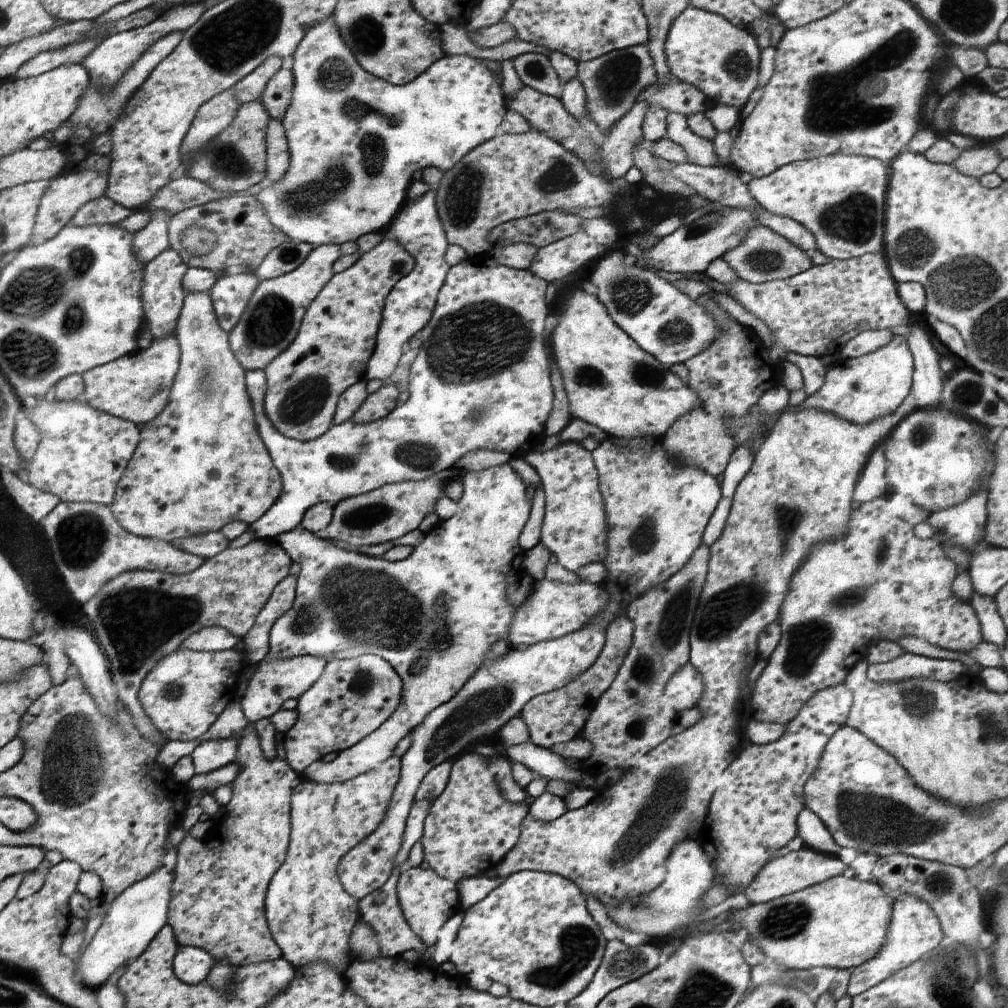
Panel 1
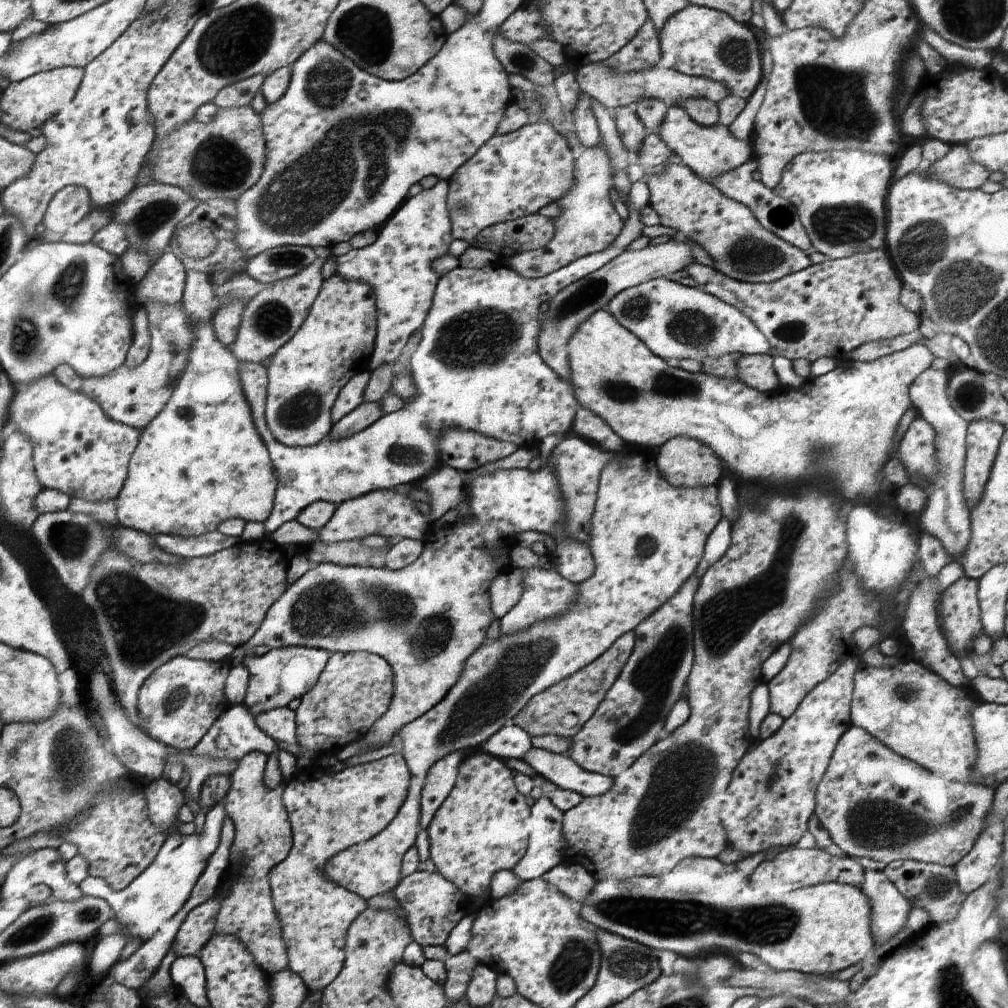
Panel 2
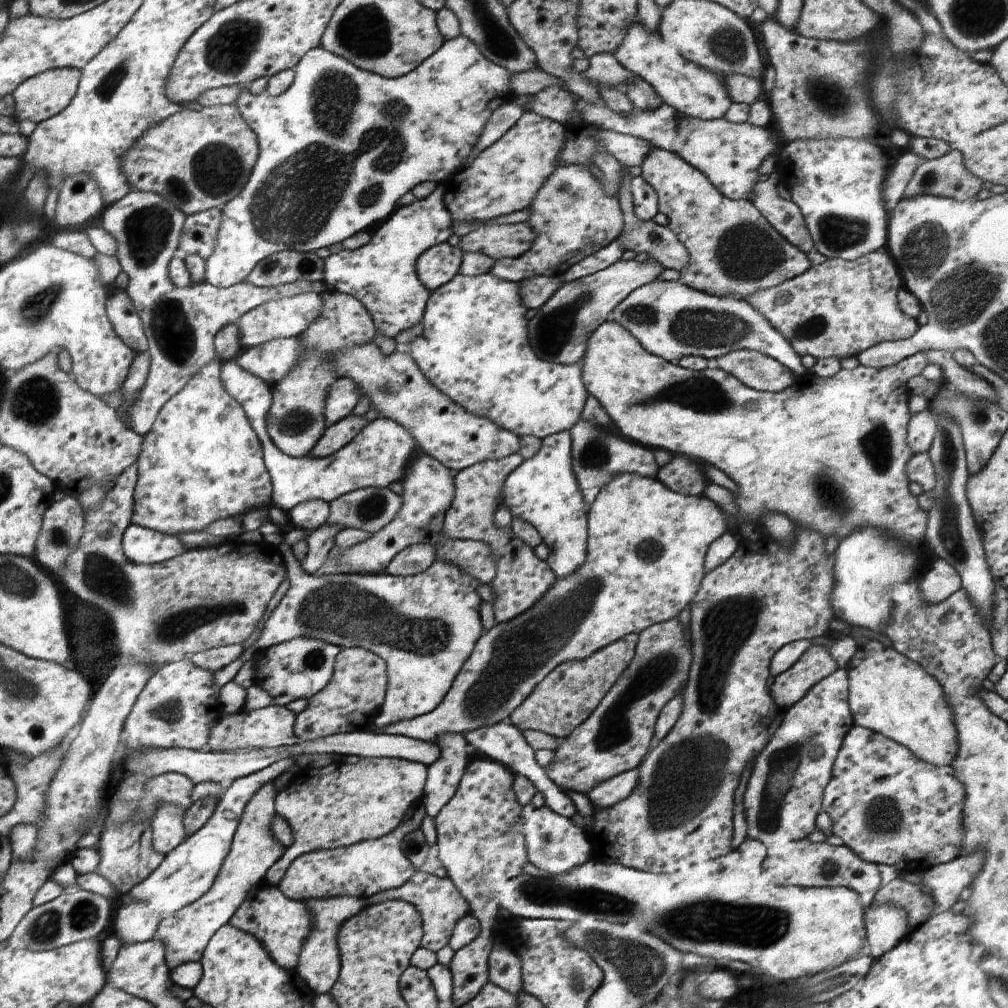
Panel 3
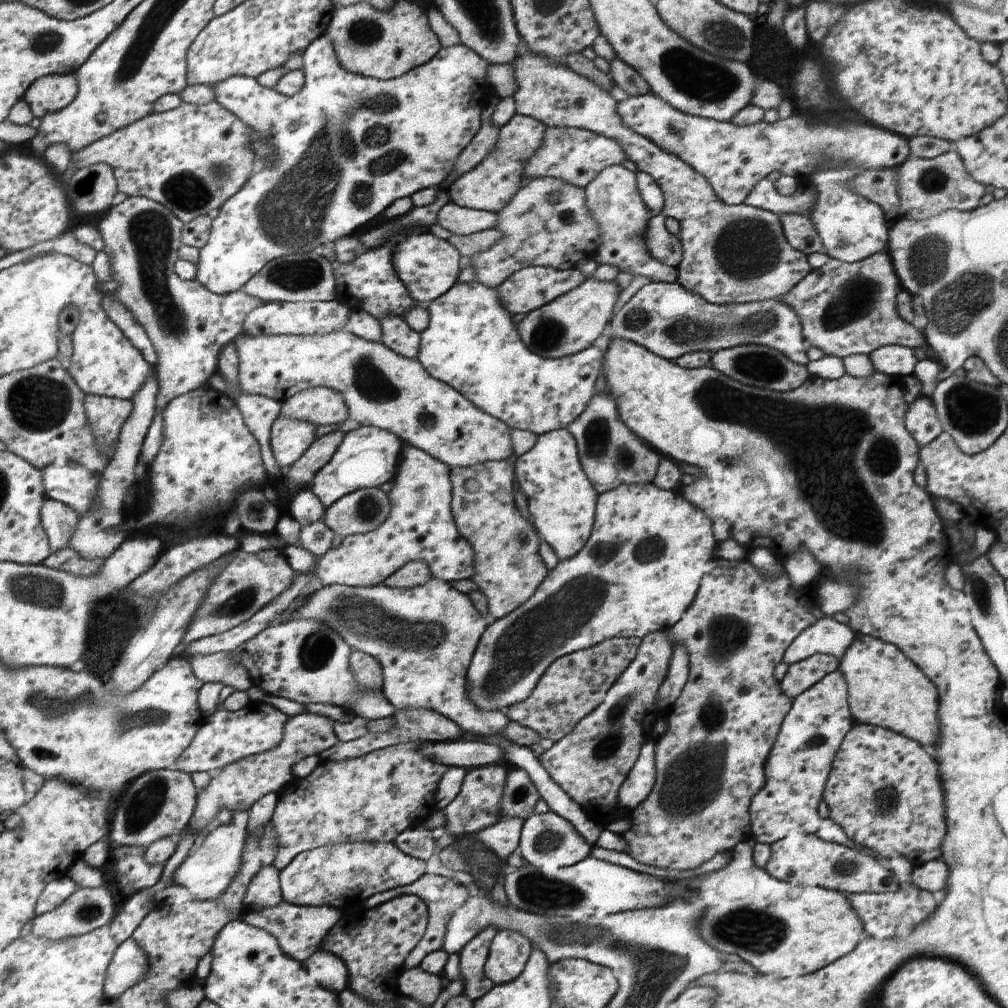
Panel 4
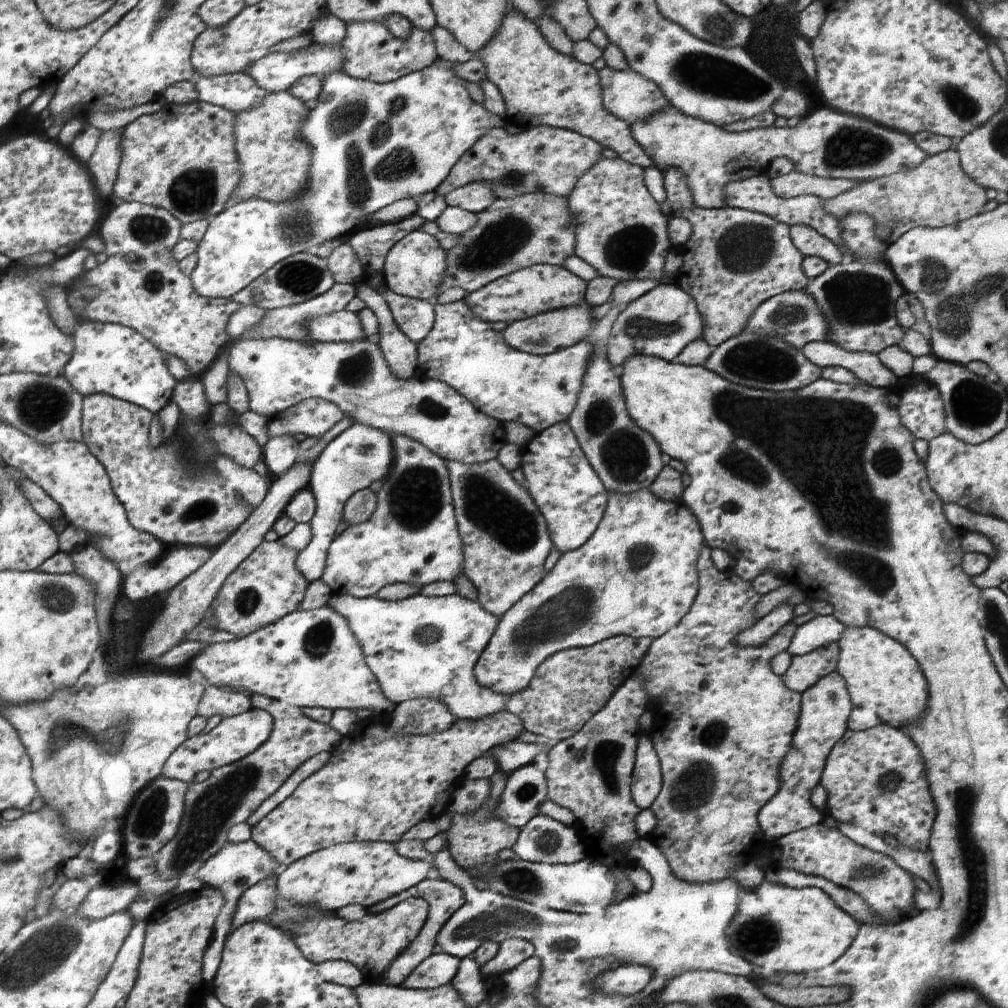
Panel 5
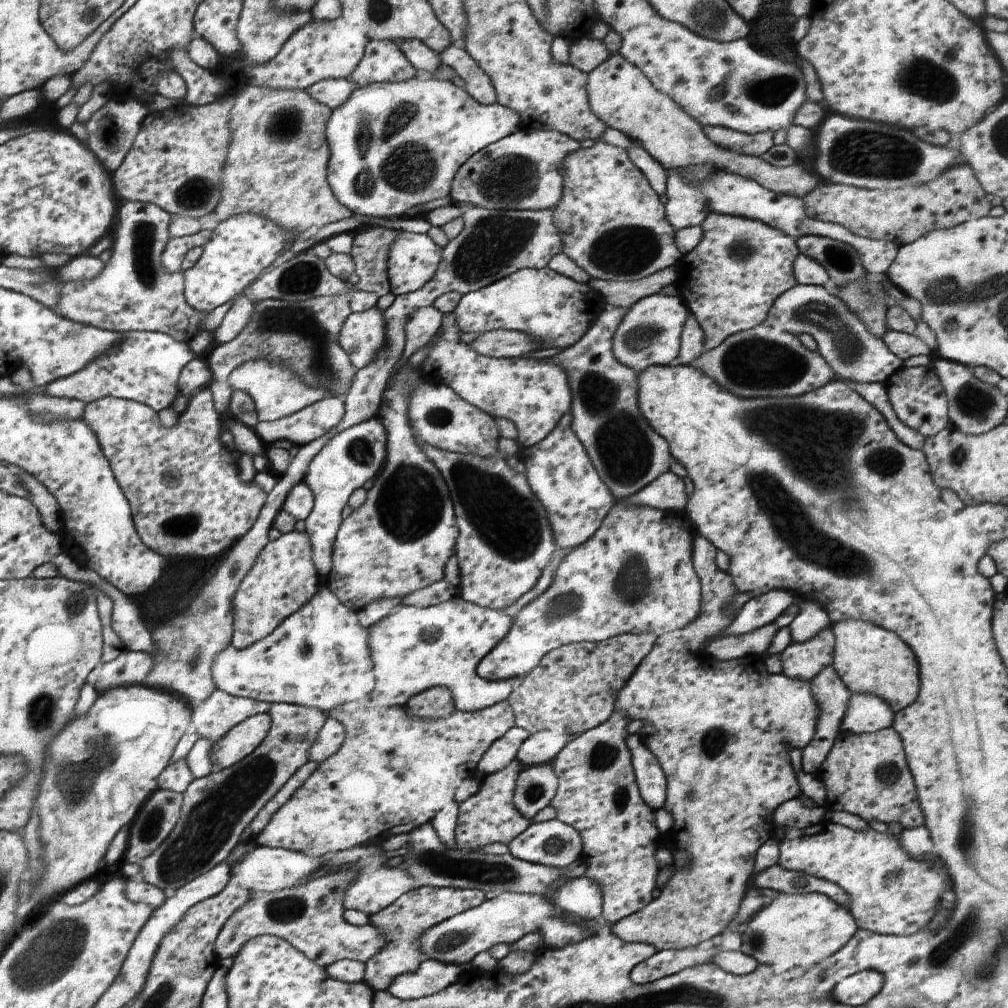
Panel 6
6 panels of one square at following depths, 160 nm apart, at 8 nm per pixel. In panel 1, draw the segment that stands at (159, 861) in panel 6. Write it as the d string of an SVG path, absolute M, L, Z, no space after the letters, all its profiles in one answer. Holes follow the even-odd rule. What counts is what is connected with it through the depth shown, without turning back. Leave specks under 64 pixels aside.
M360 655L351 659L332 659L326 663L320 678L298 698L298 718L294 726L281 736L285 760L300 776L303 770L330 752L342 752L374 732L392 716L400 704L403 682L400 675L378 655Z

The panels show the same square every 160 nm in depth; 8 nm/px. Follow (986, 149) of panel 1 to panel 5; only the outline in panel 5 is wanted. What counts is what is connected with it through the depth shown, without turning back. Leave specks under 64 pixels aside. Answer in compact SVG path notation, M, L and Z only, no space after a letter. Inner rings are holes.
M948 149L937 155L928 155L917 167L908 170L904 169L887 177L861 182L845 193L831 199L825 199L823 205L838 220L848 213L863 212L868 214L877 224L877 235L890 246L911 228L945 227L946 225L951 225L977 215L979 212L982 212L986 202L986 189L976 184L976 181L972 180L964 172L960 164L958 151Z

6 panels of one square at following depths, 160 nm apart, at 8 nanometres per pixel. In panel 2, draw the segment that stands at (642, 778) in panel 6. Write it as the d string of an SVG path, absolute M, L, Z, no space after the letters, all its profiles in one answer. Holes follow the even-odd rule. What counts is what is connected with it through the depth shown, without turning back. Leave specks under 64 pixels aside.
M532 747L525 752L523 761L534 768L537 775L556 784L559 791L595 797L603 795L612 786L612 777L580 768L568 754Z

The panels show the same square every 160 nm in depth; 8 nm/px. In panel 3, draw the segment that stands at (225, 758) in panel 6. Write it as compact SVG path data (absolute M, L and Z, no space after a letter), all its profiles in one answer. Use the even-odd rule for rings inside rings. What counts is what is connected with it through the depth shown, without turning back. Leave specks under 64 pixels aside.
M268 705L253 711L242 708L234 714L224 713L222 718L212 724L210 742L206 744L208 751L234 751L236 749L254 749L295 745L300 739L295 733L295 714L287 707Z

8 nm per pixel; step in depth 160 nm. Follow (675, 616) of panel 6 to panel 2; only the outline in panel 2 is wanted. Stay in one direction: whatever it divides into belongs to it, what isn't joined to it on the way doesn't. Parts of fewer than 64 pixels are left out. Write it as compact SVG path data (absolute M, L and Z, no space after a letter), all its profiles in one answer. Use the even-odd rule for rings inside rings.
M624 444L603 466L599 478L595 511L591 520L591 539L588 542L595 571L586 582L578 585L577 603L564 617L536 623L529 629L514 635L502 635L498 640L488 640L478 647L466 659L461 677L447 695L428 712L401 728L398 734L402 738L402 756L411 776L406 798L398 814L382 832L335 854L324 867L326 878L361 896L365 901L392 891L401 879L403 856L415 844L415 838L421 829L421 790L432 765L453 752L469 753L480 749L493 734L512 723L513 718L534 695L594 662L617 638L625 632L633 631L642 620L675 595L684 581L695 572L708 535L723 516L718 491L717 484L694 488L673 487L662 476L656 455L648 449L637 449Z

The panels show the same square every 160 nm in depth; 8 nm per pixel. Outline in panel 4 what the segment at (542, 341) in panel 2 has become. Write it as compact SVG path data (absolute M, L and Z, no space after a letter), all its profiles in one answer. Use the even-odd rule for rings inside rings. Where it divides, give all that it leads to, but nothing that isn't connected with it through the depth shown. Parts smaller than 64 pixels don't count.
M592 276L585 277L568 293L529 312L517 324L517 331L526 348L542 358L559 359L579 353L592 346L592 342L602 334L604 326L613 317L612 308L620 293L621 288L615 280L601 281Z

